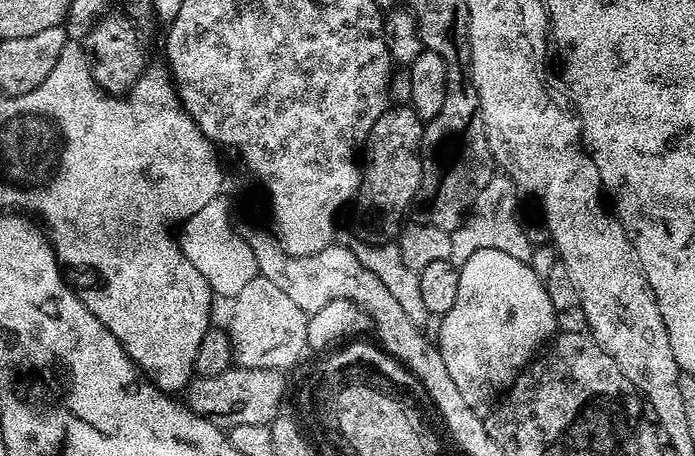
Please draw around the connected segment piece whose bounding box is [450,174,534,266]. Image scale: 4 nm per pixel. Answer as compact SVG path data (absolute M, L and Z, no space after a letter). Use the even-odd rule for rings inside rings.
M503 174L492 175L490 182L486 182L486 187L481 190L478 198L472 203L464 223L455 232L451 233L452 252L450 248L450 259L452 263L457 266L462 265L466 262L466 258L470 258L470 254L474 254L478 250L502 250L502 254L510 254L510 258L531 261L534 245L530 242L530 238L526 238L525 221L520 220L519 198L521 199L518 195L517 186L509 176Z

